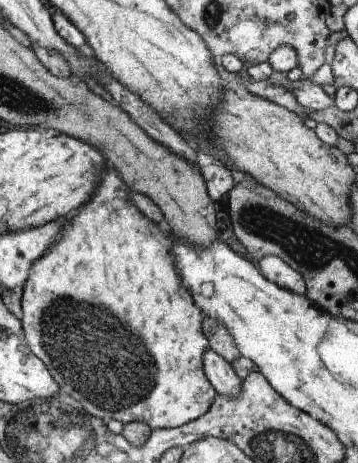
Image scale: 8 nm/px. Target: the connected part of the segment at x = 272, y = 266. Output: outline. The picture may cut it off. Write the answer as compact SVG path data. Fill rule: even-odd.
M272 255L265 256L259 260L260 269L264 278L267 278L272 284L279 288L285 288L294 294L306 295L306 285L301 274L293 269L286 261L280 257Z

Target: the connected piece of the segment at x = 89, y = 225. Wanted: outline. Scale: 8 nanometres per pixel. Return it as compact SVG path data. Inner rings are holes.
M105 165L102 168L98 188L92 194L92 198L84 206L77 209L75 213L67 216L68 224L62 232L62 237L40 258L39 262L36 262L26 284L22 286L21 325L24 338L27 345L31 347L31 351L46 363L46 368L58 383L59 388L82 403L82 408L86 414L101 418L105 423L110 422L110 420L119 420L125 425L132 421L140 421L148 423L152 430L169 429L202 417L211 409L215 398L218 396L215 387L212 386L206 371L203 369L203 356L210 348L210 340L203 330L203 311L189 296L188 290L184 287L183 279L175 267L175 262L172 262L173 242L169 240L166 233L159 232L159 225L154 224L135 205L133 194L134 191L124 182L116 169L110 165Z

